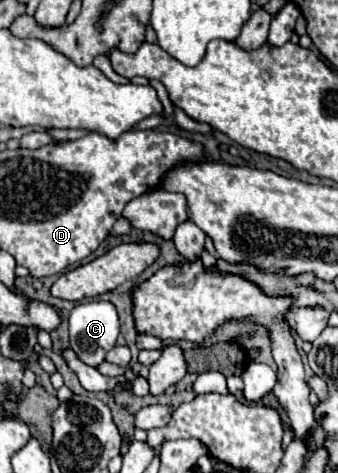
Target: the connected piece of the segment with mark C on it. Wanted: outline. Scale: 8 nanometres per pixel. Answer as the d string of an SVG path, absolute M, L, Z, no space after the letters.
M83 302L69 314L71 350L77 358L97 368L119 336L119 318L111 302Z

